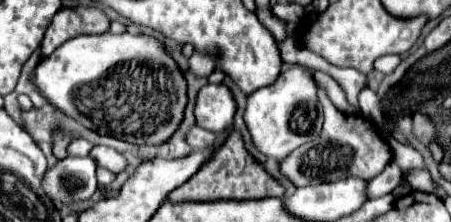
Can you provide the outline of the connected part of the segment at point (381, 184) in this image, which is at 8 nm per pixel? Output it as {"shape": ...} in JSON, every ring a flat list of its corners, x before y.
{"shape":[[389,163,383,173,379,173,377,177,373,177,369,181,369,187,367,187,367,197,371,199,377,199,377,197,383,197,387,193,391,193,403,179,403,169,397,165,397,163]]}

